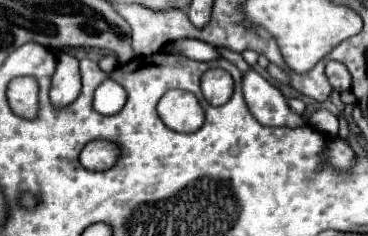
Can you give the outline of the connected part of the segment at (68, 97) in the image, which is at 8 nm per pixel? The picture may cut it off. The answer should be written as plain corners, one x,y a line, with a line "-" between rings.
60,53
58,55
58,67
52,77
52,89
50,89
50,101
54,107
64,107
72,103
80,93
80,71
78,71
78,59

